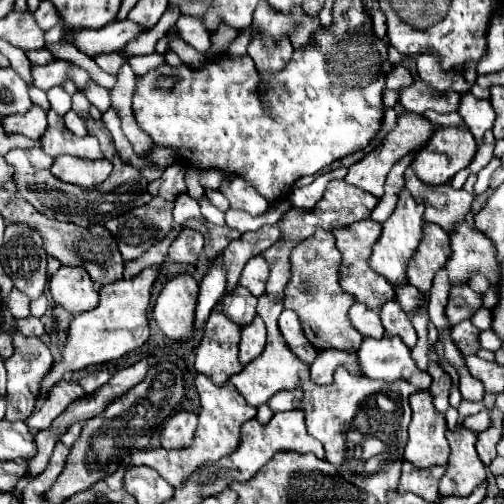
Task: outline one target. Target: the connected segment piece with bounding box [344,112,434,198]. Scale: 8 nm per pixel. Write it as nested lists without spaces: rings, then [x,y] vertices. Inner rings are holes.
[[[408,112],[408,114],[398,116],[398,122],[396,122],[394,130],[388,132],[388,136],[382,140],[380,146],[376,146],[376,148],[374,148],[370,154],[366,154],[360,162],[356,162],[354,166],[350,166],[350,170],[348,170],[348,174],[346,174],[344,180],[346,180],[348,184],[358,186],[358,188],[362,188],[362,190],[366,190],[366,192],[370,192],[370,194],[374,194],[374,196],[380,198],[380,196],[384,194],[384,180],[386,180],[386,174],[390,172],[390,168],[392,168],[402,156],[420,150],[420,148],[428,142],[428,138],[432,136],[432,132],[434,132],[434,124],[432,124],[430,120],[426,120],[424,116],[420,116],[420,114]]]

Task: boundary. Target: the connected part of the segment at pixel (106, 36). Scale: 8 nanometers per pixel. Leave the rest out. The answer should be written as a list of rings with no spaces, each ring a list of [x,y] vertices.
[[[116,20],[106,24],[100,30],[78,30],[74,32],[74,46],[88,54],[104,54],[104,52],[120,52],[132,38],[136,38],[142,28],[130,20]]]

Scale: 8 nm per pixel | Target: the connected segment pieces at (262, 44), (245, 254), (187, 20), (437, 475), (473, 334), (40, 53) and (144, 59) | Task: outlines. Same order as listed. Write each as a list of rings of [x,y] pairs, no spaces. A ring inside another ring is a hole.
[[[256,38],[248,46],[248,54],[254,60],[262,78],[268,78],[272,72],[278,72],[278,68],[282,70],[288,64],[292,52],[294,48],[290,44],[290,38]]]
[[[262,226],[256,232],[242,234],[242,238],[226,246],[222,254],[222,262],[226,270],[226,292],[232,292],[238,286],[238,278],[246,262],[268,250],[274,242],[278,242],[278,238],[280,238],[278,226]]]
[[[180,16],[176,26],[178,26],[180,38],[186,40],[188,44],[192,44],[200,54],[206,54],[210,50],[210,46],[212,46],[210,34],[202,28],[200,20],[196,20],[194,16]]]
[[[404,462],[398,490],[402,494],[412,492],[412,494],[416,494],[428,502],[436,502],[440,498],[438,482],[440,482],[442,474],[444,474],[444,468],[440,468],[440,466],[424,470],[424,468],[410,466],[410,462]]]
[[[464,320],[452,328],[452,338],[464,356],[478,352],[480,348],[478,336],[480,336],[480,330],[470,320]]]
[[[48,48],[34,50],[34,52],[26,54],[26,56],[28,56],[28,60],[30,60],[32,64],[50,64],[50,62],[54,62],[54,56],[52,56],[52,52],[50,52]]]
[[[152,54],[152,56],[136,56],[136,58],[132,58],[132,60],[128,60],[128,64],[132,66],[132,70],[138,74],[138,76],[142,76],[142,74],[146,74],[148,70],[154,70],[154,68],[158,68],[162,62],[164,62],[164,56],[166,54]]]

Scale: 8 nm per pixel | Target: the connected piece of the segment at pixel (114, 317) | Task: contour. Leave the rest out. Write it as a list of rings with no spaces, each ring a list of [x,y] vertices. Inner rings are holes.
[[[150,266],[134,280],[118,280],[114,284],[106,284],[100,288],[98,308],[82,312],[72,320],[62,358],[54,362],[54,370],[50,370],[50,376],[46,376],[46,382],[42,382],[42,394],[46,394],[48,388],[52,388],[58,380],[62,380],[64,372],[118,360],[124,354],[140,348],[150,338],[146,310],[150,304],[152,286],[158,280],[158,276],[160,276],[160,266]]]

